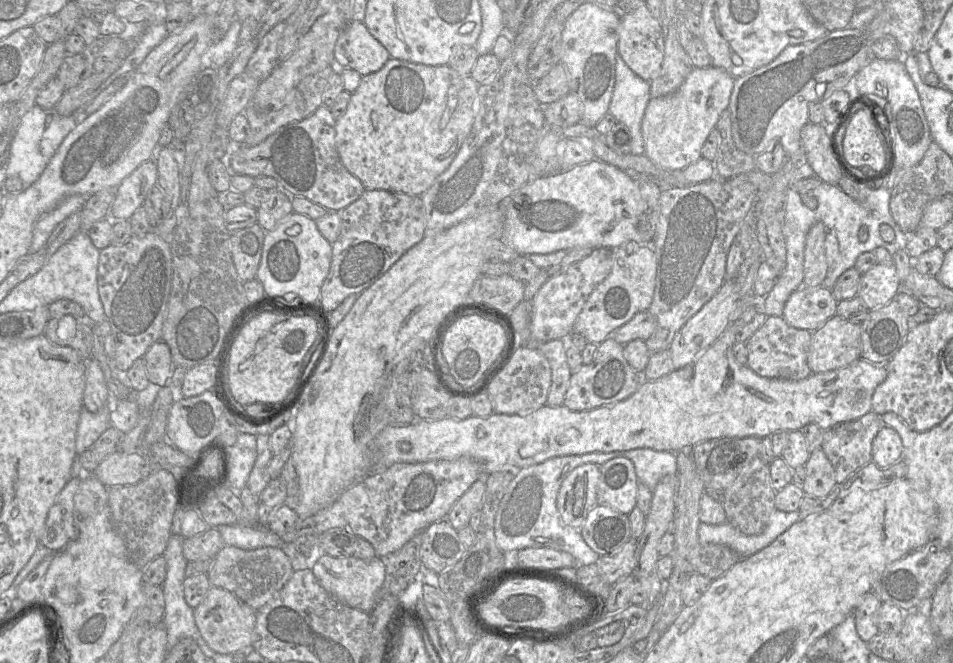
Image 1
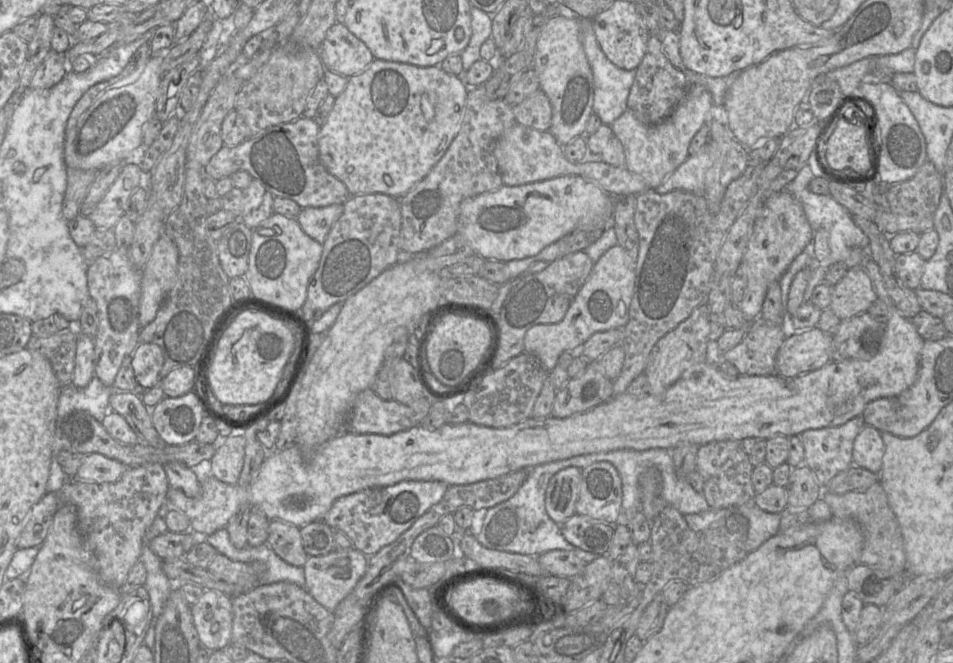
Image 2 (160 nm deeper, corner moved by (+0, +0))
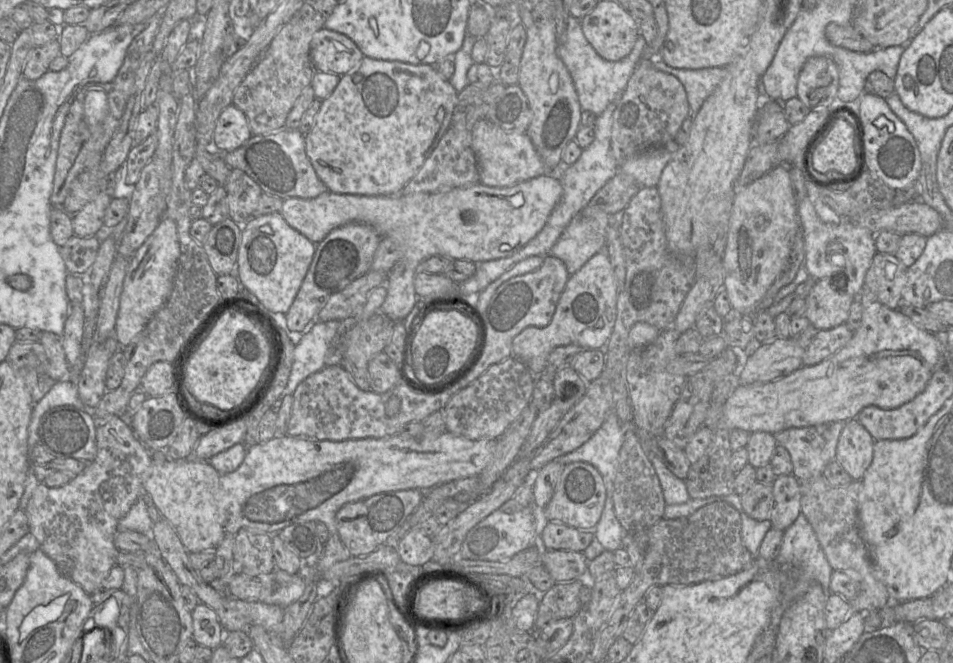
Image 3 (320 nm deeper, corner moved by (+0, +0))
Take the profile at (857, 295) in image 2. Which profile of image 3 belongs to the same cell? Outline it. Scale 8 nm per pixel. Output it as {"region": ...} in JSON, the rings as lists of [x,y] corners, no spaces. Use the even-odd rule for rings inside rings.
{"region":[[[836,277],[818,279],[805,297],[805,317],[818,330],[830,329],[847,321],[850,306],[856,299],[845,291],[846,285]],[[837,280],[843,291],[833,285]]]}

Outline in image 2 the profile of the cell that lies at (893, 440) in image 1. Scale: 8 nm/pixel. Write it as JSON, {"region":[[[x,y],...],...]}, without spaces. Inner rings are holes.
{"region":[[[865,425],[856,436],[853,445],[853,464],[873,473],[879,473],[885,454],[885,444],[881,432]]]}

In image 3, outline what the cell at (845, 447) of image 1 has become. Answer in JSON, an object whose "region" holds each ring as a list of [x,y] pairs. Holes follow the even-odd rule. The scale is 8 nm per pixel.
{"region":[[[845,421],[814,426],[791,427],[775,434],[777,445],[787,449],[793,464],[792,474],[799,480],[823,476],[826,465],[835,459],[839,436]]]}

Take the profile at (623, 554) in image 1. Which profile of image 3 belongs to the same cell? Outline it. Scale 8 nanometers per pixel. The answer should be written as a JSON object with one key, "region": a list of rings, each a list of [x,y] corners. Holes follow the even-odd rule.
{"region":[[[580,580],[557,582],[544,592],[538,604],[534,629],[541,629],[546,624],[562,618],[572,618],[582,608],[579,591],[583,586]]]}

